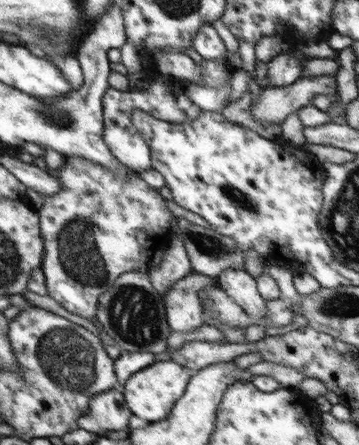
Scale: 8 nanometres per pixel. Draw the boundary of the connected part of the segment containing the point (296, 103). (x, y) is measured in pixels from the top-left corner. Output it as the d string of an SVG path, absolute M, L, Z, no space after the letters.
M336 75L300 77L289 86L262 87L250 112L262 126L281 125L288 115L310 104L316 95L326 95L332 100L338 97Z

